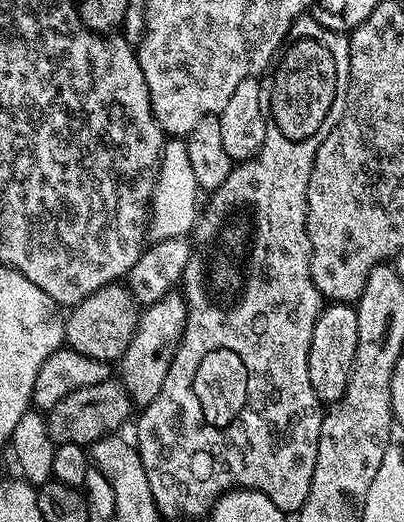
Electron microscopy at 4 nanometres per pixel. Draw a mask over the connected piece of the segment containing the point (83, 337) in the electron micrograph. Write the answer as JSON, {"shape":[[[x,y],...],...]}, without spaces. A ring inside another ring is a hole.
{"shape":[[[121,283],[104,285],[68,310],[65,317],[65,345],[79,351],[79,355],[87,355],[87,359],[120,362],[137,330],[138,316],[139,306],[131,290]]]}

